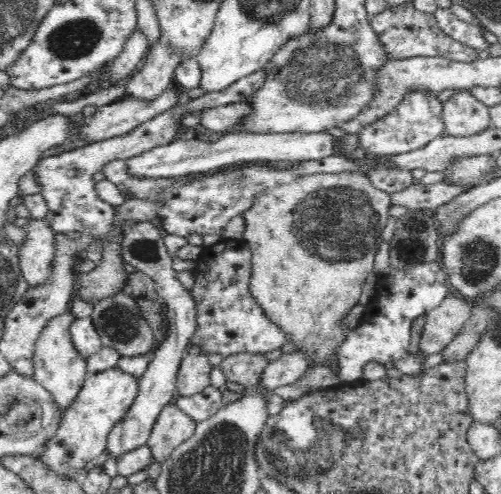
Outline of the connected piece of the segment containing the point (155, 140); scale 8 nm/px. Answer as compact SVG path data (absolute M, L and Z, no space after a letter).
M263 69L254 71L254 73L238 79L236 83L232 83L230 87L226 87L222 91L208 92L198 99L190 100L185 106L174 107L164 114L159 114L156 118L149 119L128 135L90 143L85 147L74 149L74 151L66 151L66 153L60 153L60 155L40 159L32 171L34 171L34 176L40 184L40 193L47 203L45 219L49 226L55 233L88 234L94 240L98 240L98 246L102 242L106 242L109 234L113 231L114 207L108 202L104 202L96 194L94 187L97 183L93 179L94 175L102 172L105 165L112 161L122 159L128 162L130 159L137 157L136 155L151 151L160 145L170 144L175 139L178 140L182 135L181 130L186 129L186 126L182 124L182 118L190 115L190 113L198 113L202 109L252 99L252 95L258 91L264 80L265 71Z

